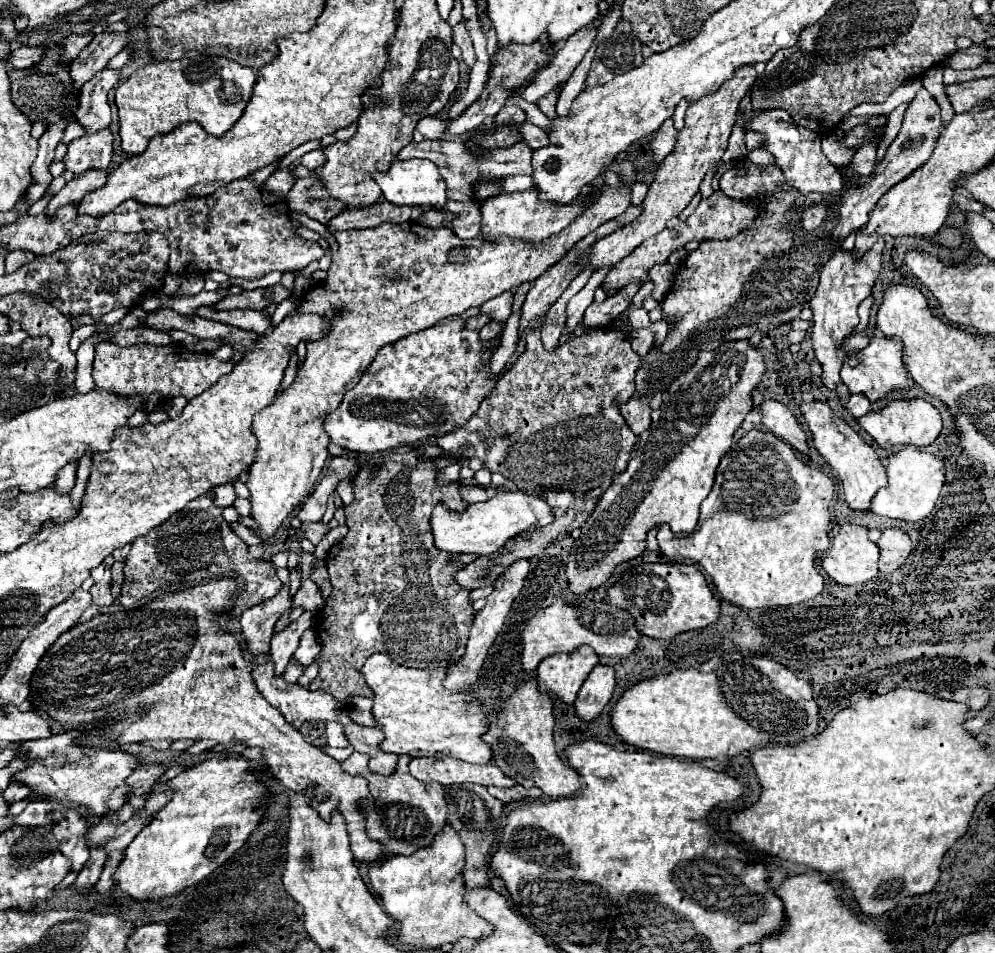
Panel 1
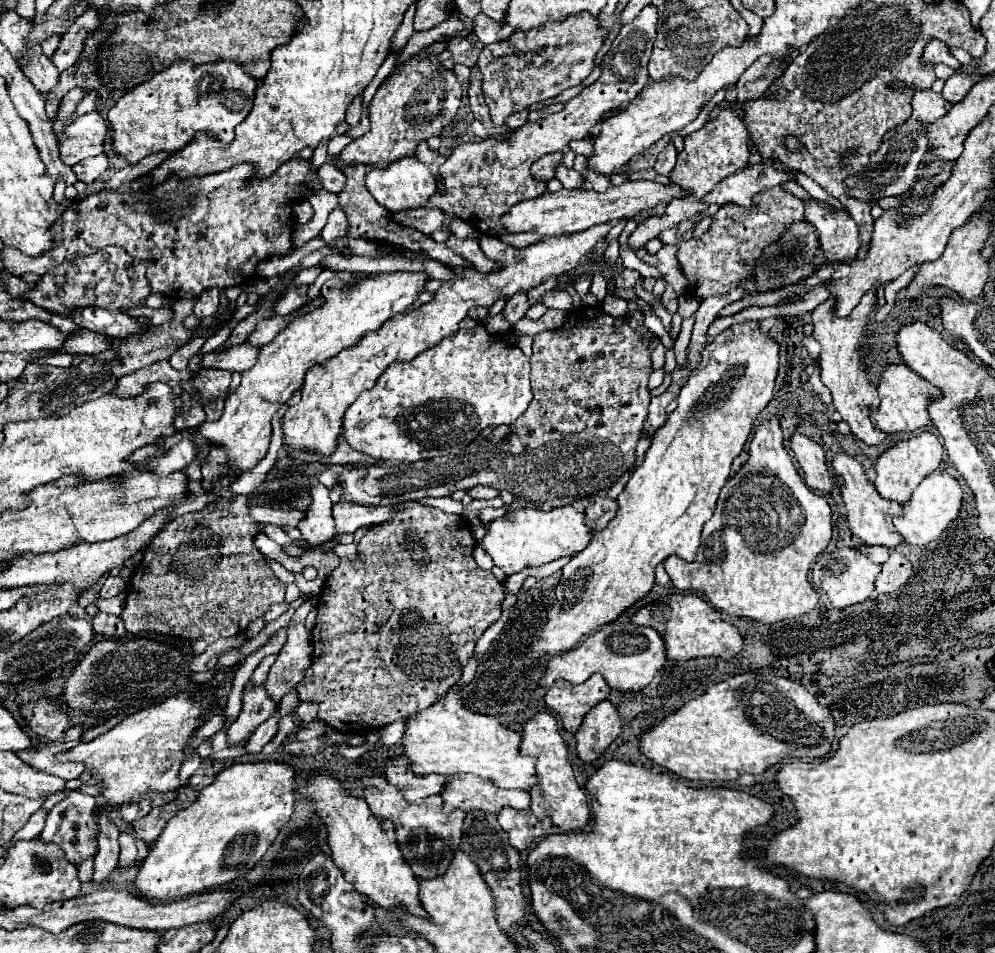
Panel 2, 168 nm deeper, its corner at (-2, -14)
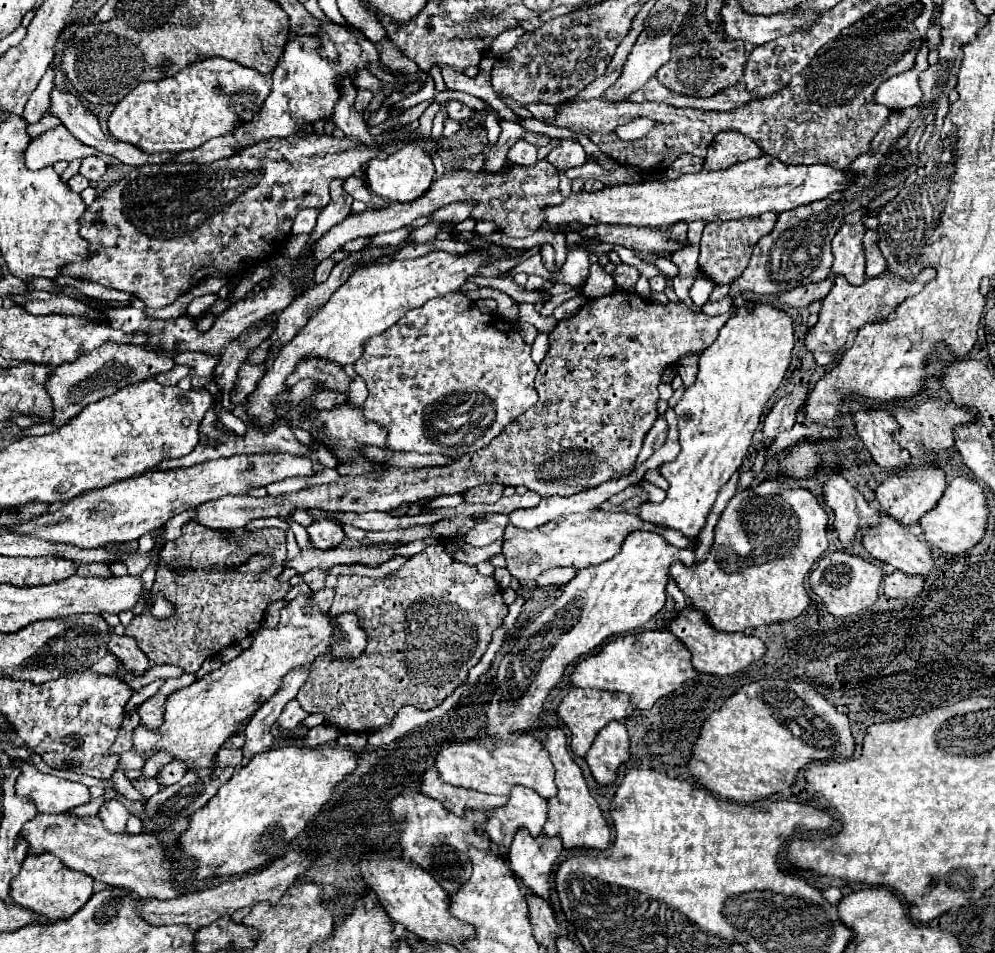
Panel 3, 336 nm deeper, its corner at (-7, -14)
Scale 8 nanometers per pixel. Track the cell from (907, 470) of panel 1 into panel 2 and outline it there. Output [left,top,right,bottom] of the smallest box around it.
[892,471,962,545]

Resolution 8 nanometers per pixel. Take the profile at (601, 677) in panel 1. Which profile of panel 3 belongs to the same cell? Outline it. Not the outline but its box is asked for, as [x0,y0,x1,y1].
[585,721,629,787]

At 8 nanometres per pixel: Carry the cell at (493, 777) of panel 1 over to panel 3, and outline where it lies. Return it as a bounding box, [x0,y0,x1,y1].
[483,787,547,849]

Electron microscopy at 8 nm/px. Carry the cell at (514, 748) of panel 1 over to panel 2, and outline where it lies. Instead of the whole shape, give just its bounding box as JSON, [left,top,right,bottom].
[520,711,590,831]

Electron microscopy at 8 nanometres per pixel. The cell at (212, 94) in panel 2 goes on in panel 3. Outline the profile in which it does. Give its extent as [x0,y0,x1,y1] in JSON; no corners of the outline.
[109,57,271,153]

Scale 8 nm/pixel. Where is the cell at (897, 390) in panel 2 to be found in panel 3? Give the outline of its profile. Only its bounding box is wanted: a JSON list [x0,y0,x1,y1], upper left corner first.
[893,397,975,459]

